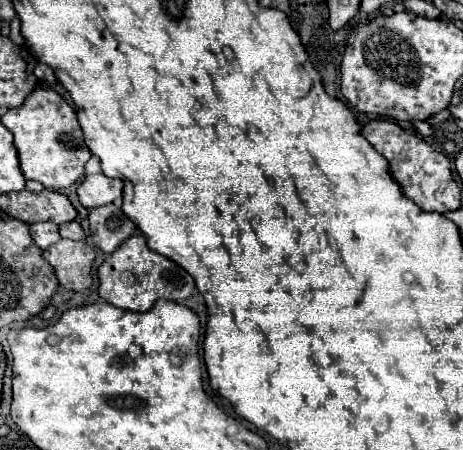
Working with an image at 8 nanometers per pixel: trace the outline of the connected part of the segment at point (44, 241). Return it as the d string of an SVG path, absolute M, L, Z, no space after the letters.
M37 222L37 224L31 224L31 236L33 236L33 242L41 250L45 250L51 244L55 244L55 242L61 240L59 226L53 224L53 222Z

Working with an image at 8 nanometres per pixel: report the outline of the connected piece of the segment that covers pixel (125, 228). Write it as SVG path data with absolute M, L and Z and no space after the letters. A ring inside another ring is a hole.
M115 204L91 208L89 230L91 230L93 244L107 254L117 250L119 244L123 244L127 238L137 234L135 224Z

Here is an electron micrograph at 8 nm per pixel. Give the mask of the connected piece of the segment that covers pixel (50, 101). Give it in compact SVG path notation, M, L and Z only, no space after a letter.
M37 86L21 106L7 110L1 120L15 134L21 170L27 180L37 180L47 190L61 190L83 178L91 152L85 146L75 110L51 86Z

